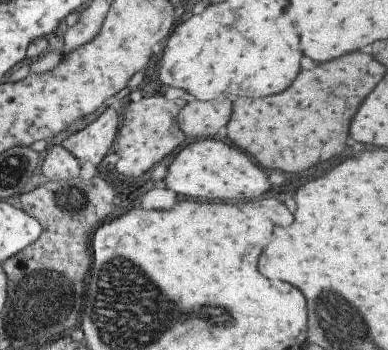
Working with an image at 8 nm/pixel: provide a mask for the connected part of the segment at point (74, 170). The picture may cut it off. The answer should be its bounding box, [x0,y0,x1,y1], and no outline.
[40,144,80,180]

